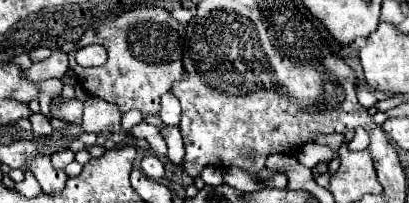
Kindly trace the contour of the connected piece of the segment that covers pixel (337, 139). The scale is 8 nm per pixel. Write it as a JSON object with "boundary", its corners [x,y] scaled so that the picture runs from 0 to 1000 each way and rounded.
{"boundary":[[[778,655],[768,675],[765,700],[809,724],[809,739],[817,749],[819,768],[824,768],[826,729],[841,700],[841,665],[829,660],[795,665]]]}

